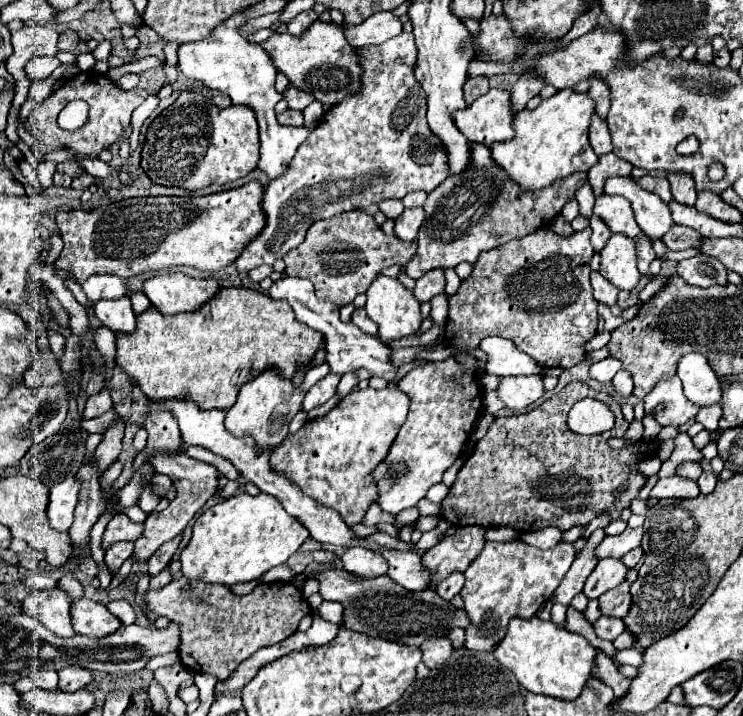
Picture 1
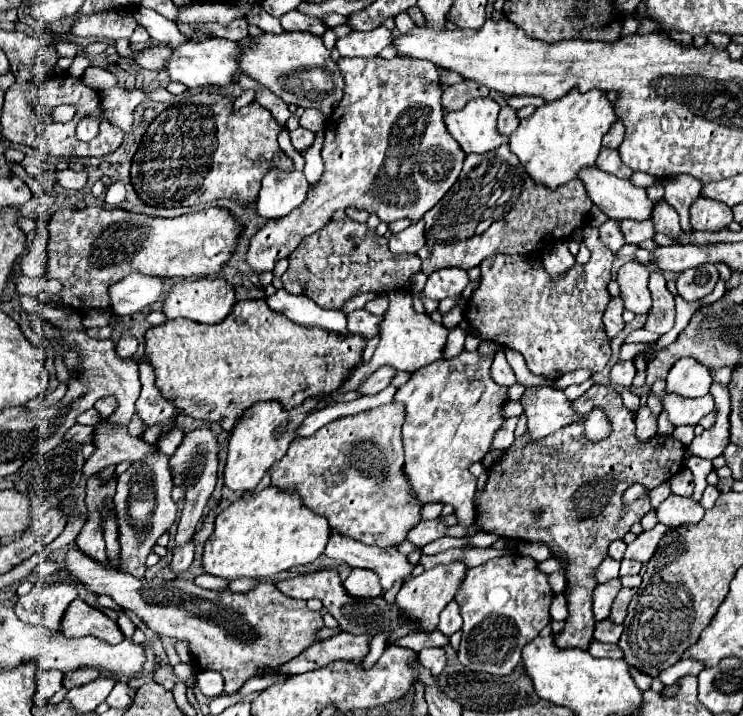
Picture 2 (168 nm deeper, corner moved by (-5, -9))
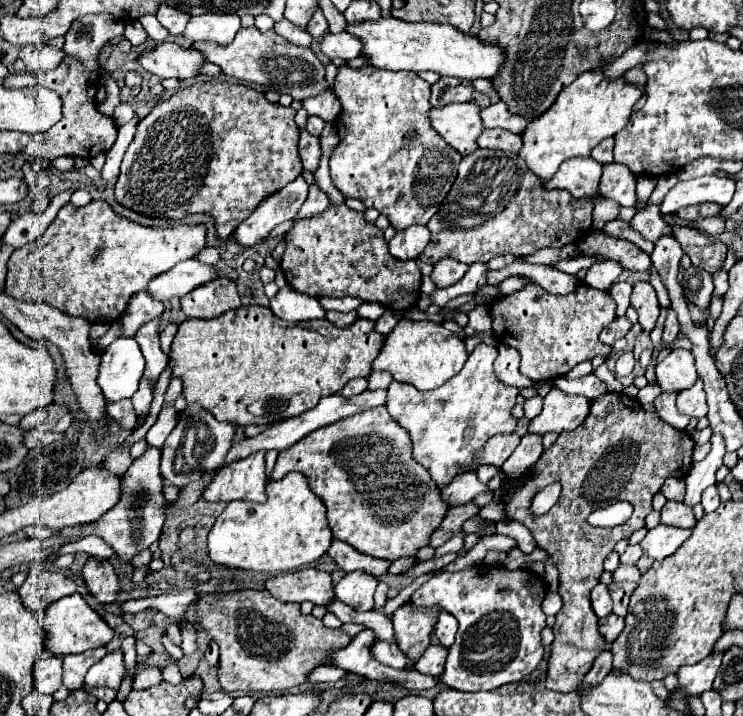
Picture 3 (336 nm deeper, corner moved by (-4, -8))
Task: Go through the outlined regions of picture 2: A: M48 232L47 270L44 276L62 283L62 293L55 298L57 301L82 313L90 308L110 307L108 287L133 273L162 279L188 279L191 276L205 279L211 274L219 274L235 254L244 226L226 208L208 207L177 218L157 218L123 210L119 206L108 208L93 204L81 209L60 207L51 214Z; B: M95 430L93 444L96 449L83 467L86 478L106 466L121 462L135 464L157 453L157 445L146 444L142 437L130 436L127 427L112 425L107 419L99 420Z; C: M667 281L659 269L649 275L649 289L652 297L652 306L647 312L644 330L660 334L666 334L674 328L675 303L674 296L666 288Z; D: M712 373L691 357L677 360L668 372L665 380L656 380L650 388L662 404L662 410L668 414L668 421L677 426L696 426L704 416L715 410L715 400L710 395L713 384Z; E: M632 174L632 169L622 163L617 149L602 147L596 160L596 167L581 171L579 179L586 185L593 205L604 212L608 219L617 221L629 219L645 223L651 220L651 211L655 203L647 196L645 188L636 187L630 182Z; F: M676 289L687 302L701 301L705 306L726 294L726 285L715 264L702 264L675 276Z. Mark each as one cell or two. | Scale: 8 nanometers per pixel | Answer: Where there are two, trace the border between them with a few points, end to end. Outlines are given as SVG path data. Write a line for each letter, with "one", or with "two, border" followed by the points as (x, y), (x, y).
A: one
B: one
C: one
D: two, border (665, 380), (665, 385), (670, 391), (678, 393), (683, 397), (698, 398), (708, 393)
E: two, border (596, 167), (610, 174), (628, 179)
F: two, border (720, 277), (713, 289), (698, 300)

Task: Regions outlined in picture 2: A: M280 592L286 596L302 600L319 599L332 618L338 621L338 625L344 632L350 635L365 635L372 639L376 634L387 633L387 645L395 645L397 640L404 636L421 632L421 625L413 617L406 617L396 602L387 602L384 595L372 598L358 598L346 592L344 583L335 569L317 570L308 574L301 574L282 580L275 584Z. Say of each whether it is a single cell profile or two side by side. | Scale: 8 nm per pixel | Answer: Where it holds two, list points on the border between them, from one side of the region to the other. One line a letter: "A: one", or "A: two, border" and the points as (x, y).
A: one

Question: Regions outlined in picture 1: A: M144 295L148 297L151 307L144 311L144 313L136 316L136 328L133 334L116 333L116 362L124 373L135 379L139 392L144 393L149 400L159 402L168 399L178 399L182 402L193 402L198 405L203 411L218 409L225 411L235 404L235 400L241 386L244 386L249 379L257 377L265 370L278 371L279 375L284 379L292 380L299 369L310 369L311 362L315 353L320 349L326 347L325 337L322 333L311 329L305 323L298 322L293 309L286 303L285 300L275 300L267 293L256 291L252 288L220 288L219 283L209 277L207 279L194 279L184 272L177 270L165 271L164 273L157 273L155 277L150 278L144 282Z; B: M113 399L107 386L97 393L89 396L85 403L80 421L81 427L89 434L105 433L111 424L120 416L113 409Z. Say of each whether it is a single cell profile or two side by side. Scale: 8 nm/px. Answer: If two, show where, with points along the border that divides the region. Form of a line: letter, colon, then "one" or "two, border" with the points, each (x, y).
A: two, border (220, 288), (207, 302), (196, 310), (164, 314), (154, 306), (151, 306)
B: two, border (111, 409), (91, 418), (82, 418)

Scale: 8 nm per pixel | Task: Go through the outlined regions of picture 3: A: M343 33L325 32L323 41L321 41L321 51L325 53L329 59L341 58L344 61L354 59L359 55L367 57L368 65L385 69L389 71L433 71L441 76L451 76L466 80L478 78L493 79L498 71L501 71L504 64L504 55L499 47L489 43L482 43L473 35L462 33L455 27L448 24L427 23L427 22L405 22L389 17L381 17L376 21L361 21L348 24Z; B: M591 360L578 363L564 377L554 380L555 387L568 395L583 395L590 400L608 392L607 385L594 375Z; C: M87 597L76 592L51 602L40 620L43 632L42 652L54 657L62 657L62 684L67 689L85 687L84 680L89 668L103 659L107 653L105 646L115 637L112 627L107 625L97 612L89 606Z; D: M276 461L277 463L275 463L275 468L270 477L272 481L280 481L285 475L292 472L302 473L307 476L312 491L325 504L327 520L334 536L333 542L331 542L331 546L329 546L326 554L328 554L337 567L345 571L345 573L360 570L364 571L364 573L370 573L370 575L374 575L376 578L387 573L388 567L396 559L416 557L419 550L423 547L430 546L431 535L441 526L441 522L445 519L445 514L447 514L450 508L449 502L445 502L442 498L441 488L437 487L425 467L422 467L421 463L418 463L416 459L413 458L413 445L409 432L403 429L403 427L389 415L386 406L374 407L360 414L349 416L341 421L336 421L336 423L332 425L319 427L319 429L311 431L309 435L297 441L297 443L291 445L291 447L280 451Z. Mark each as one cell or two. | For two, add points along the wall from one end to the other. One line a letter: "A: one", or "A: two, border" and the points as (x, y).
A: two, border (345, 32), (349, 32), (361, 43), (360, 54)
B: two, border (591, 373), (572, 380), (565, 376)
C: two, border (104, 646), (101, 645), (82, 652), (66, 654), (62, 658)
D: two, border (334, 538), (345, 541), (362, 553), (391, 562)

